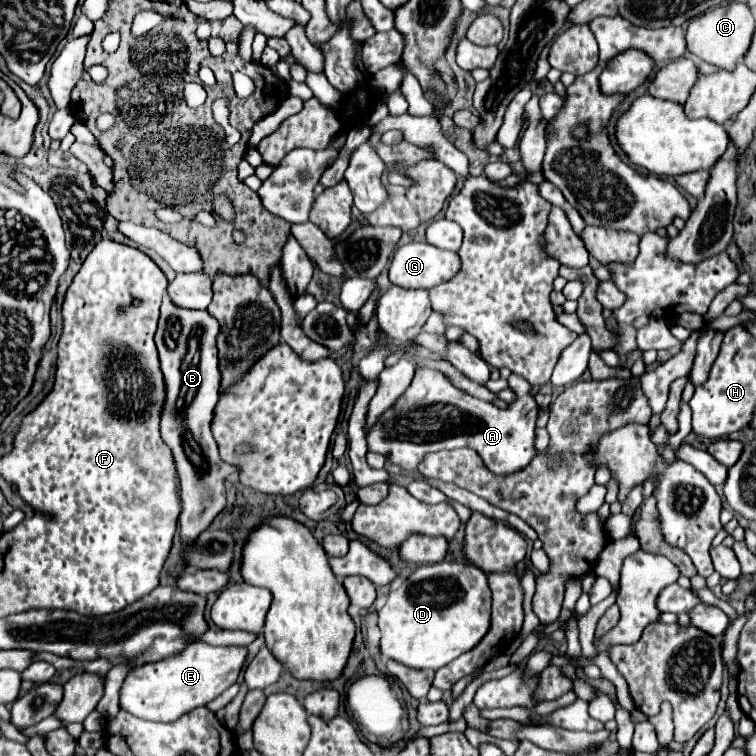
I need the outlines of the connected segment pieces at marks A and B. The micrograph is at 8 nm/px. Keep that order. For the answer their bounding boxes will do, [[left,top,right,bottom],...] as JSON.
[[368,369,538,475],[154,297,238,545]]

